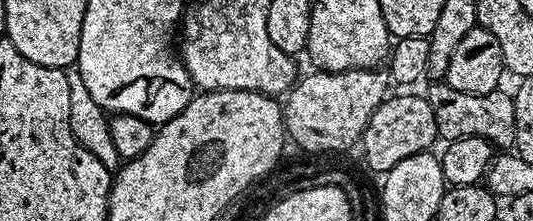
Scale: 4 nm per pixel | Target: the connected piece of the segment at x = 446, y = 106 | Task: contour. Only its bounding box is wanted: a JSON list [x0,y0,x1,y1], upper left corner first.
[426,83,516,151]

